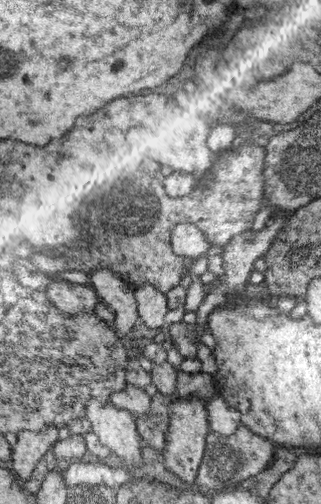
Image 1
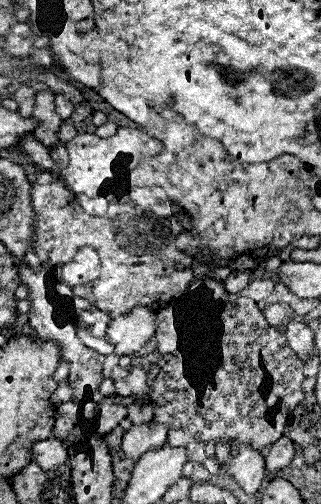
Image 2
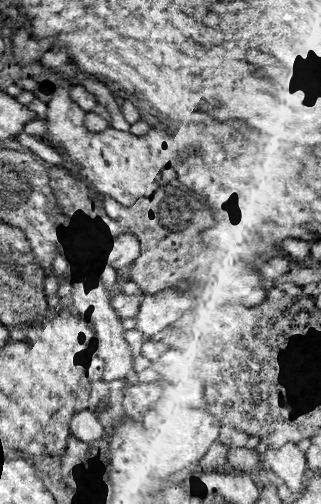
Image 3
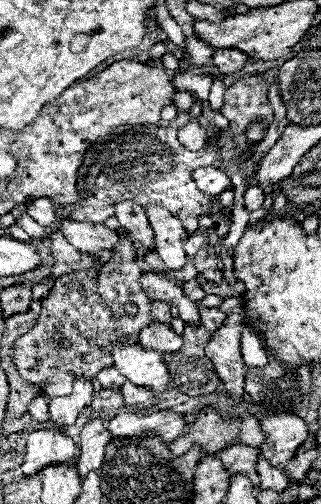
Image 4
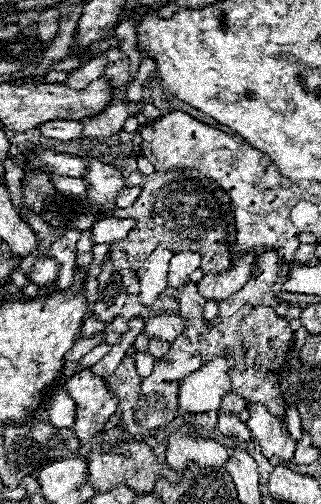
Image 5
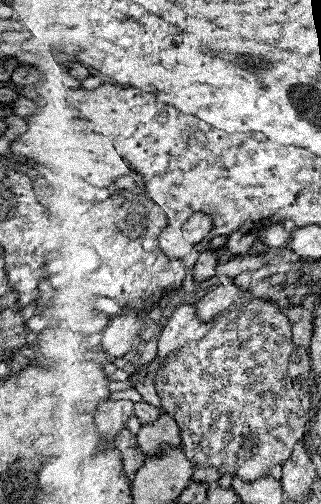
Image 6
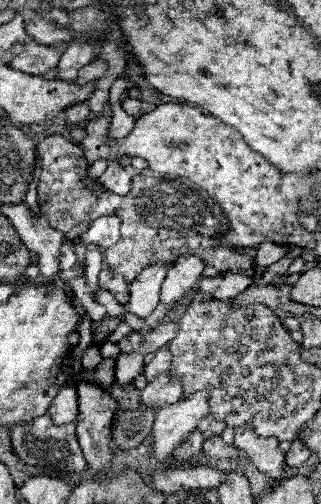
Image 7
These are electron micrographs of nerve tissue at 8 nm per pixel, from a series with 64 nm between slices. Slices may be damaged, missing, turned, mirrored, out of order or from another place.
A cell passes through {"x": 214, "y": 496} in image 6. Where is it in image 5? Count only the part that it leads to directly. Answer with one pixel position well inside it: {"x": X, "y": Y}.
{"x": 228, "y": 424}

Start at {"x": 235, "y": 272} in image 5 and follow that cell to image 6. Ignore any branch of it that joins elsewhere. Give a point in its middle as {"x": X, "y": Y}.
{"x": 184, "y": 325}

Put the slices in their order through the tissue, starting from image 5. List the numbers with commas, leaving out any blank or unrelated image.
5, 4, 7, 1, 2, 3, 6

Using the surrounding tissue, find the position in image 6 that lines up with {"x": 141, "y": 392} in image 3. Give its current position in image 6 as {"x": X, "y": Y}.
{"x": 116, "y": 403}

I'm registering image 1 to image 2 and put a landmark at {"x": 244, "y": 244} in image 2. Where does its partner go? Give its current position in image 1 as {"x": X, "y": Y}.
{"x": 30, "y": 239}

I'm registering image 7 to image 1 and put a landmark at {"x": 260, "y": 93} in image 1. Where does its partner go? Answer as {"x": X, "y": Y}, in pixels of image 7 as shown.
{"x": 37, "y": 90}

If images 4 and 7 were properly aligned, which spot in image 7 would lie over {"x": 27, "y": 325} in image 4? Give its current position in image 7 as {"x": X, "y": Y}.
{"x": 305, "y": 356}

